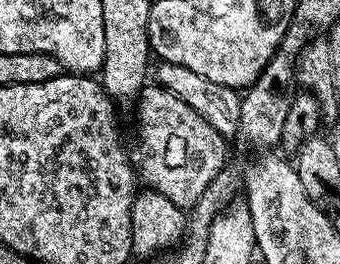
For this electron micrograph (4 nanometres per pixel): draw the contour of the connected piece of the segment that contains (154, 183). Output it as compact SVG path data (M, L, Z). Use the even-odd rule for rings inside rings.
M145 86L138 100L140 106L140 143L144 152L140 155L140 171L149 188L174 201L181 209L191 208L202 197L202 193L214 181L220 171L225 170L225 136L220 135L188 104L184 104L171 90L163 91L160 87Z

